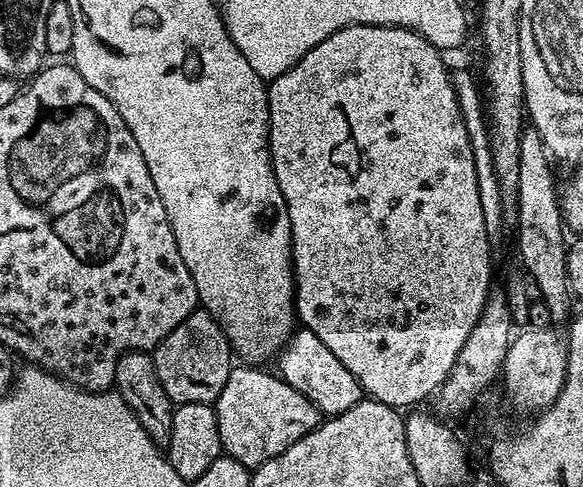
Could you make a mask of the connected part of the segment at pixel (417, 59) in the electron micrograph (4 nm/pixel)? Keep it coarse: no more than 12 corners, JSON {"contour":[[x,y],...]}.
{"contour":[[342,24],[268,82],[295,317],[438,392],[491,295],[442,50]]}

